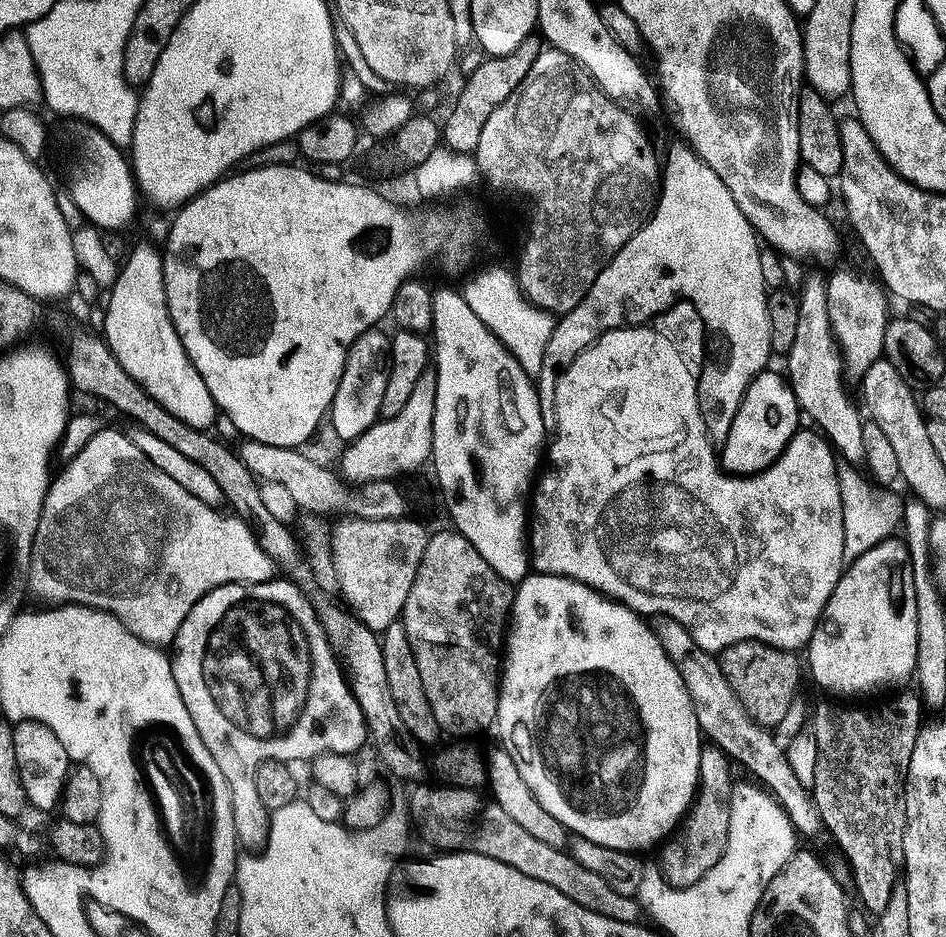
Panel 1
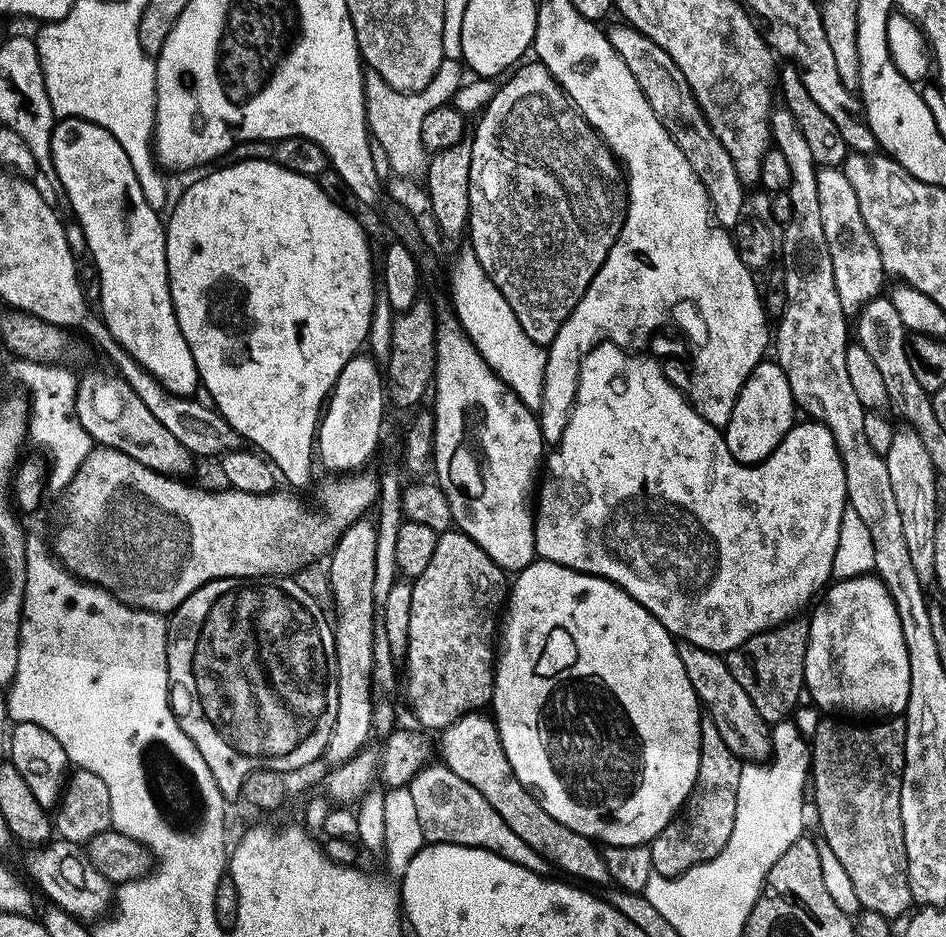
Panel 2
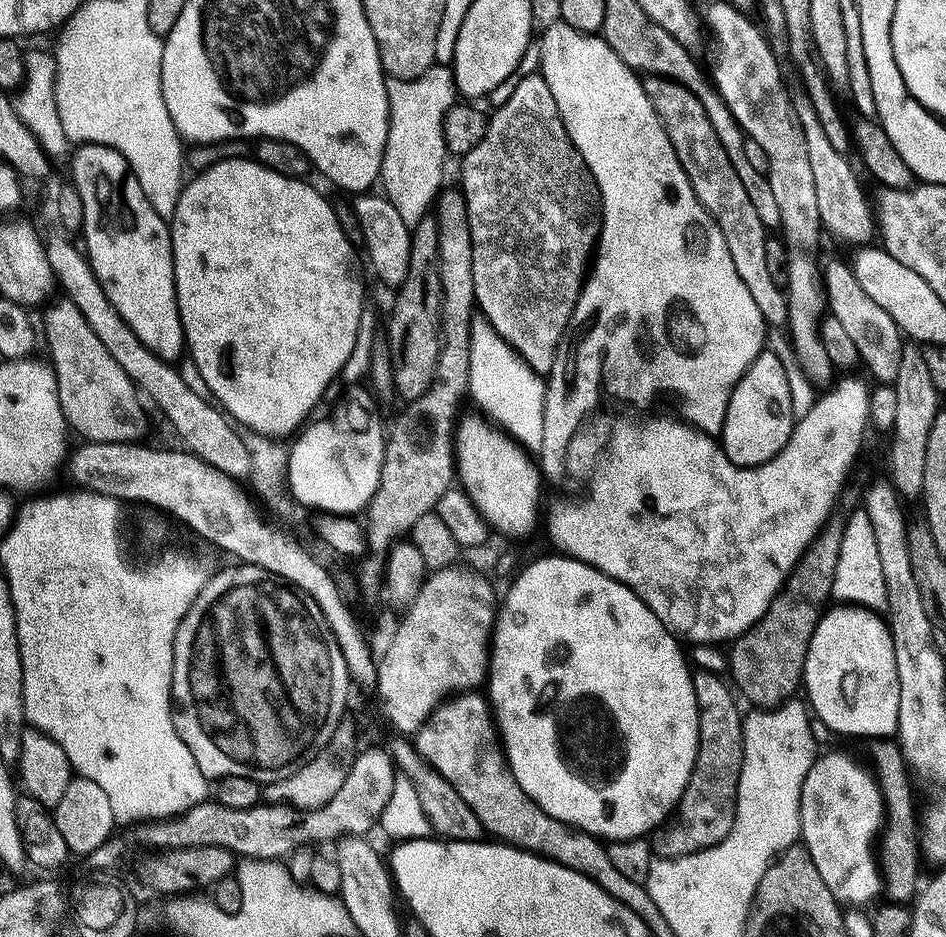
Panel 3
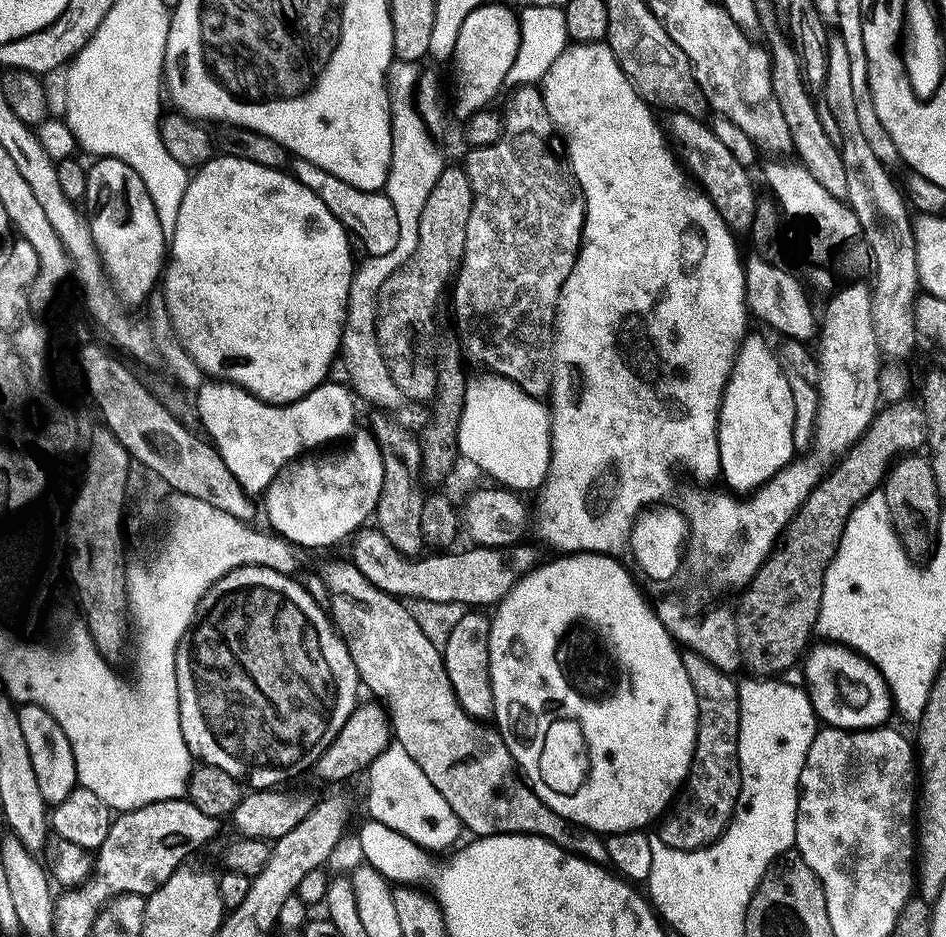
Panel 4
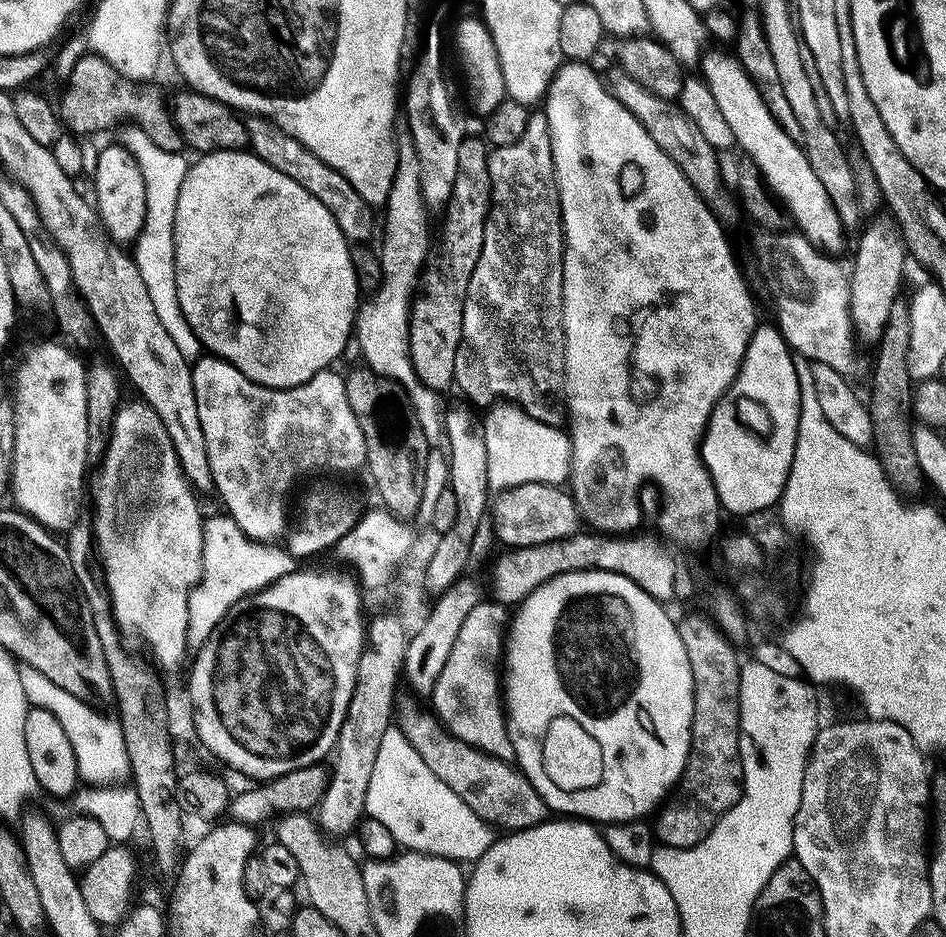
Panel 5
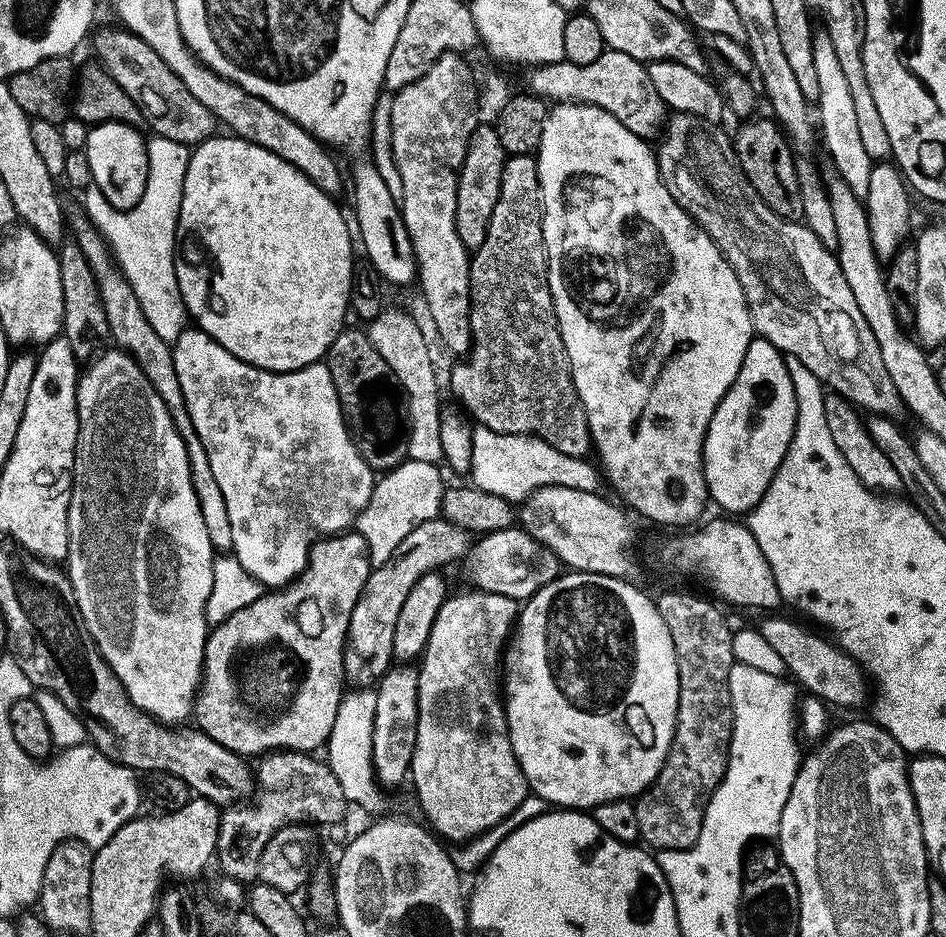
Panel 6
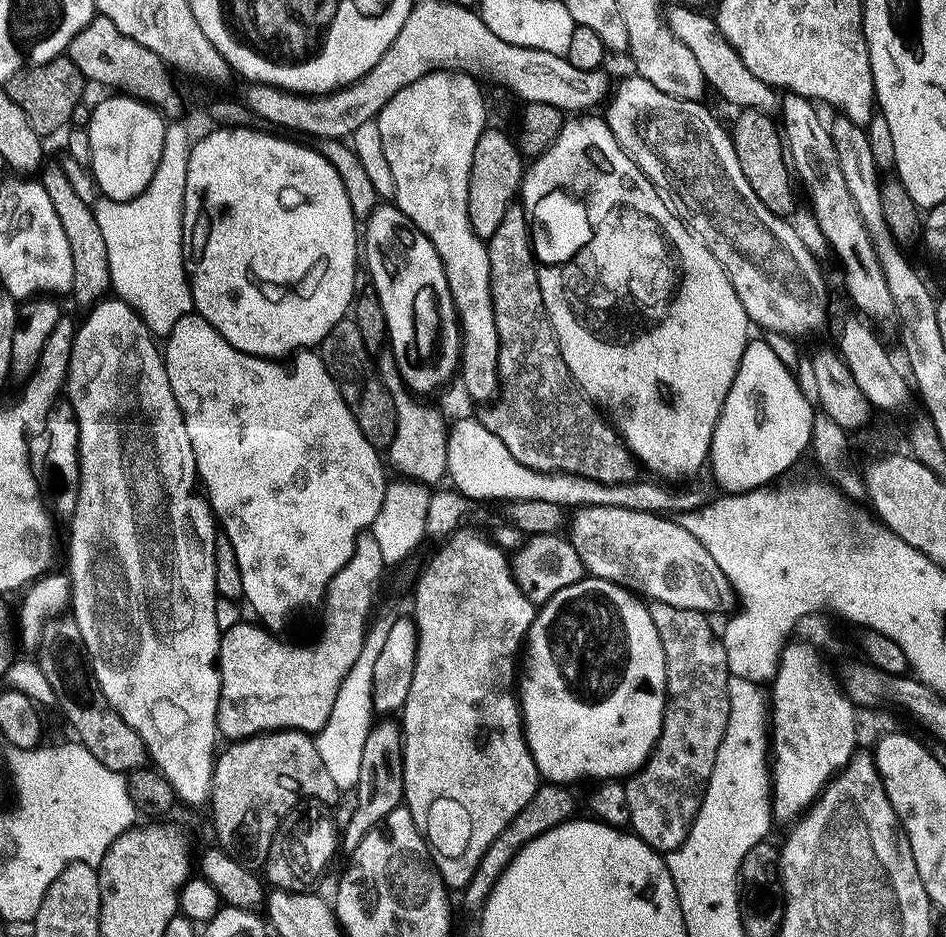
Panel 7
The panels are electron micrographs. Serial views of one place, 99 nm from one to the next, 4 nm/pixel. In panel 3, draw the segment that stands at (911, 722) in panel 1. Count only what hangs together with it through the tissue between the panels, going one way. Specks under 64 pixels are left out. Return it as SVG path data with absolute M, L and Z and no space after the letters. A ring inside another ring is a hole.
M885 738L873 743L871 748L872 756L876 759L874 771L884 792L886 805L886 827L882 833L882 847L878 852L882 861L882 875L886 881L886 896L893 904L907 905L917 899L918 889L921 887L922 853L918 831L918 808L916 812L916 800L912 797L913 781L910 779L908 763L904 761L904 751L895 739Z

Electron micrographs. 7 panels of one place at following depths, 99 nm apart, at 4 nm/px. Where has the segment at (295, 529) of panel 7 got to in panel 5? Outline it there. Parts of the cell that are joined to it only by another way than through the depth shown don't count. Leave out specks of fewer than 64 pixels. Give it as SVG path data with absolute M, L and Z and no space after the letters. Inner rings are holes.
M211 354L205 355L203 358L195 361L193 370L193 382L194 382L194 391L195 397L198 400L198 413L199 413L199 421L202 422L202 431L206 436L206 447L207 453L209 454L209 462L210 469L213 471L214 482L216 483L216 491L218 493L218 499L220 498L221 502L225 504L227 515L231 516L231 518L238 524L238 526L245 532L245 534L249 537L249 539L256 541L259 544L272 544L273 542L279 541L276 540L280 535L283 537L285 533L289 531L290 528L290 520L288 524L288 495L292 492L292 487L295 486L296 483L299 482L303 476L308 476L311 472L333 472L336 476L348 476L351 472L356 472L365 467L367 465L368 459L366 458L366 438L362 438L362 426L358 426L358 420L354 418L354 410L350 406L350 398L346 398L346 386L344 385L345 377L343 375L339 376L336 373L336 370L329 370L327 372L320 372L315 376L310 382L306 382L302 386L298 386L297 388L267 388L266 386L262 386L261 384L255 384L253 380L250 378L246 378L246 374L242 374L237 370L237 368L233 364L228 364L225 360L219 359Z

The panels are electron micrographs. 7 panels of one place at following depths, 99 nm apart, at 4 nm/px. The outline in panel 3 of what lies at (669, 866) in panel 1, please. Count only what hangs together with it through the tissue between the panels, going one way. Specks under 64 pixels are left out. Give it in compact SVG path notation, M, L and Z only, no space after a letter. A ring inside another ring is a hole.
M697 671L692 681L700 711L698 758L679 806L651 837L652 851L661 860L681 860L726 842L734 830L738 810L738 790L744 765L745 717L740 714L741 701L724 676Z

